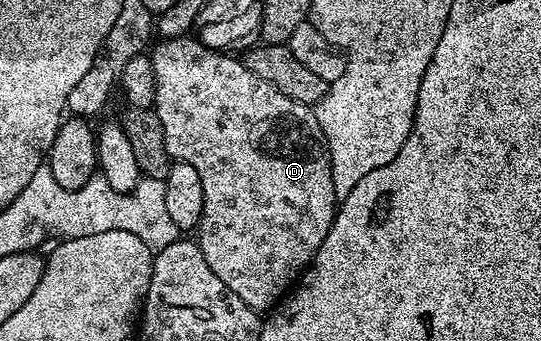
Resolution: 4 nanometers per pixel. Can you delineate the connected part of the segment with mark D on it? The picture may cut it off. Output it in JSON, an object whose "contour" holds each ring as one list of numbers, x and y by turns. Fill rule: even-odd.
{"contour":[[196,36,166,38,158,43,158,46,154,45,151,50,155,68,153,109,163,124,163,136,170,159,191,164,191,168,199,172,199,180,203,180,203,212,199,227,199,245,203,252,203,260,211,264,211,272,215,272,215,276,219,276,219,280,223,280,223,284,227,284,227,288,235,292,235,296,239,296,243,304,258,312,272,311,290,293,291,287,312,263,331,228,333,219,337,216,339,195,333,183,329,145,319,128,319,120,310,107,291,100,291,96,279,92,279,88,273,83,255,76,255,72,251,72,251,68,247,68,240,57,232,58,232,53,207,48]]}

